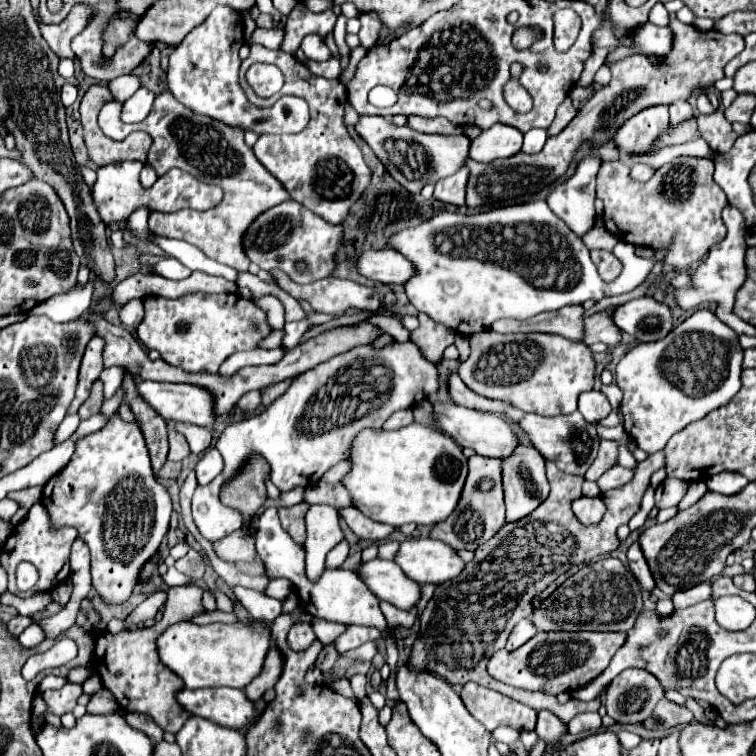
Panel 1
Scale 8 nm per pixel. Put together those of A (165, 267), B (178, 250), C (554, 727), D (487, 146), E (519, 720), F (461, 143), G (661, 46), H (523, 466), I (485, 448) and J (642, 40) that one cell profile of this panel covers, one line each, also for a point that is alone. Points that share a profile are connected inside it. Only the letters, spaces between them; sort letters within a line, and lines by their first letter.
A
B
C
D
E
F
G J
H
I

